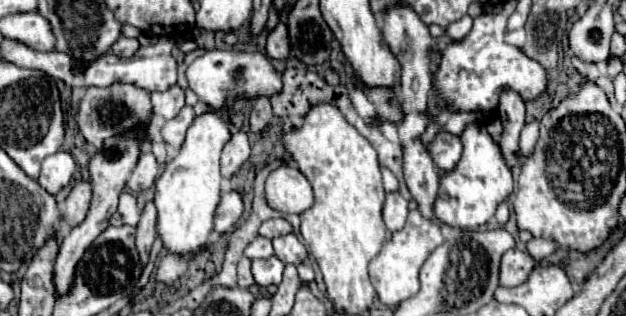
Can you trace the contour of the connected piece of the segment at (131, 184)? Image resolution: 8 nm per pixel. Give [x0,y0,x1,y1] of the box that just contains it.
[127,152,159,192]

